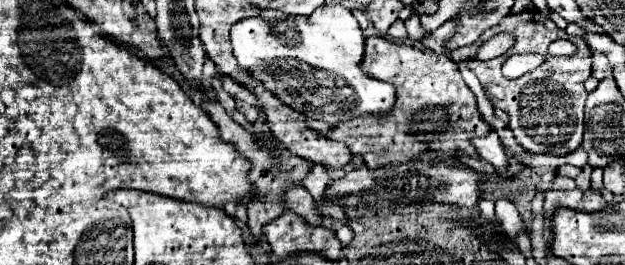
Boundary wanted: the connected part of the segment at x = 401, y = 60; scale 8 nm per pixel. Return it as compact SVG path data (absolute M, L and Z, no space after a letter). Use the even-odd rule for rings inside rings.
M368 37L362 71L396 87L394 111L390 117L362 115L336 125L324 135L342 141L350 153L362 155L370 169L388 163L406 163L426 149L454 155L456 151L464 151L464 133L486 135L492 131L492 127L482 119L476 97L464 83L458 65L448 55L420 51L412 45L396 45L382 37ZM460 127L474 127L474 131L462 131Z

